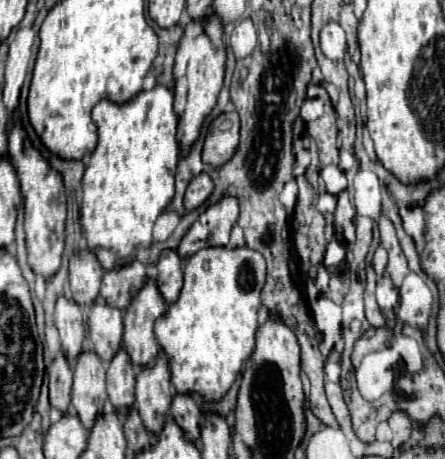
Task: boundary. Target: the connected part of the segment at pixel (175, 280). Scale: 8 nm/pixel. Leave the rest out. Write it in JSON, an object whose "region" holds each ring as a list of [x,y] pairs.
{"region":[[[162,250],[156,268],[158,268],[158,276],[156,276],[158,292],[166,300],[166,304],[174,304],[182,288],[182,276],[184,276],[182,260],[174,250]]]}

